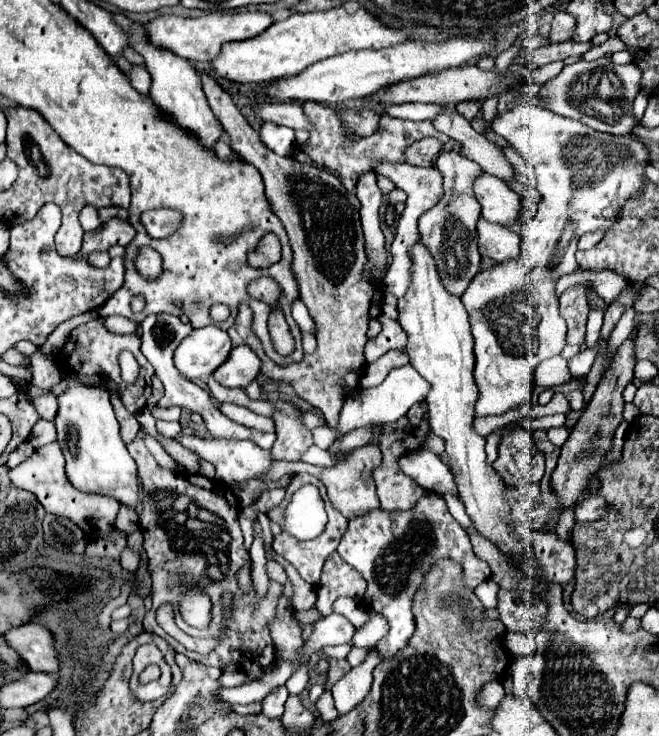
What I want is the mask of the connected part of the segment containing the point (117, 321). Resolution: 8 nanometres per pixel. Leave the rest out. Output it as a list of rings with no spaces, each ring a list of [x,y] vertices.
[[[109,316],[109,318],[105,318],[105,324],[107,324],[107,328],[111,328],[111,332],[115,332],[115,334],[131,334],[131,332],[135,332],[137,330],[137,322],[133,322],[133,320],[129,320],[129,318],[123,318],[123,316]]]

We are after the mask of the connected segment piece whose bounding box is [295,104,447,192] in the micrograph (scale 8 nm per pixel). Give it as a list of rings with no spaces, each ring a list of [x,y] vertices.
[[[303,104],[307,116],[311,116],[311,120],[315,120],[315,132],[311,132],[309,142],[305,146],[299,148],[297,152],[297,160],[299,162],[307,162],[311,160],[315,166],[327,168],[331,174],[335,174],[341,184],[353,192],[355,190],[355,182],[357,176],[361,176],[363,172],[371,170],[371,164],[375,164],[375,160],[395,160],[395,162],[405,162],[405,148],[409,148],[413,142],[427,138],[427,136],[435,136],[441,142],[447,142],[447,136],[443,132],[439,132],[431,120],[425,122],[411,122],[411,120],[399,120],[399,118],[389,118],[383,116],[379,130],[373,132],[371,136],[365,138],[347,138],[349,134],[345,132],[341,120],[337,116],[331,116],[331,112],[335,112],[333,108],[325,106],[325,104]]]

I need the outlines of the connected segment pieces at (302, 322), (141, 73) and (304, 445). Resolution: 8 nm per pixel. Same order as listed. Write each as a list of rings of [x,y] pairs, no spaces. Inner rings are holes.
[[[301,298],[293,300],[291,310],[293,310],[293,318],[295,318],[295,322],[299,324],[301,330],[315,332],[315,324],[313,324],[313,320],[311,320],[311,316],[309,316],[309,312],[307,312],[307,308],[305,308],[305,304],[303,304]]]
[[[133,66],[131,74],[129,74],[129,80],[133,84],[133,88],[137,92],[141,92],[143,96],[149,96],[149,88],[151,88],[151,76],[147,72],[147,68],[141,68],[141,66]]]
[[[269,400],[275,406],[273,422],[277,428],[277,440],[271,448],[273,460],[297,462],[301,454],[313,446],[313,434],[301,422],[301,410],[287,400]]]

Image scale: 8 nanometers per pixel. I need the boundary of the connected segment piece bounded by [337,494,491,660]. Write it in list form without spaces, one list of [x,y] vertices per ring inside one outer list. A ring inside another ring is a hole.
[[[439,494],[423,496],[423,500],[419,500],[419,508],[415,508],[415,512],[405,512],[403,516],[391,516],[389,512],[375,510],[367,516],[349,520],[349,528],[337,552],[367,580],[365,602],[371,610],[385,616],[389,624],[389,632],[377,644],[381,660],[389,660],[407,646],[415,628],[411,600],[419,584],[423,584],[423,572],[427,572],[427,568],[435,560],[451,558],[463,564],[465,584],[469,588],[477,588],[491,576],[489,564],[479,560],[473,552],[471,542],[465,540],[465,530],[449,514],[447,504]]]

